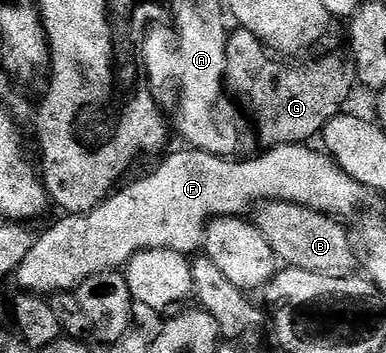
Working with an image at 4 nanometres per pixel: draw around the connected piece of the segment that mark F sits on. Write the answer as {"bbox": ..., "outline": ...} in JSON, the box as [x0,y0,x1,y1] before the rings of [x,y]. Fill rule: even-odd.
{"bbox":[16,144,368,294],"outline":[[[306,144],[267,147],[263,156],[254,156],[251,160],[217,156],[191,147],[187,147],[185,151],[174,152],[171,156],[163,155],[163,160],[155,166],[154,172],[148,173],[143,180],[119,187],[103,204],[90,212],[75,216],[63,215],[63,220],[56,221],[43,236],[41,233],[35,239],[32,250],[28,250],[28,258],[24,258],[24,262],[18,267],[16,279],[22,287],[19,289],[30,294],[74,292],[88,278],[99,276],[102,272],[125,269],[137,252],[170,248],[173,252],[183,254],[197,253],[205,245],[206,225],[210,221],[219,216],[245,217],[255,206],[265,204],[268,200],[296,202],[328,216],[347,218],[368,197],[366,187],[346,174],[325,151],[313,152]]]}

